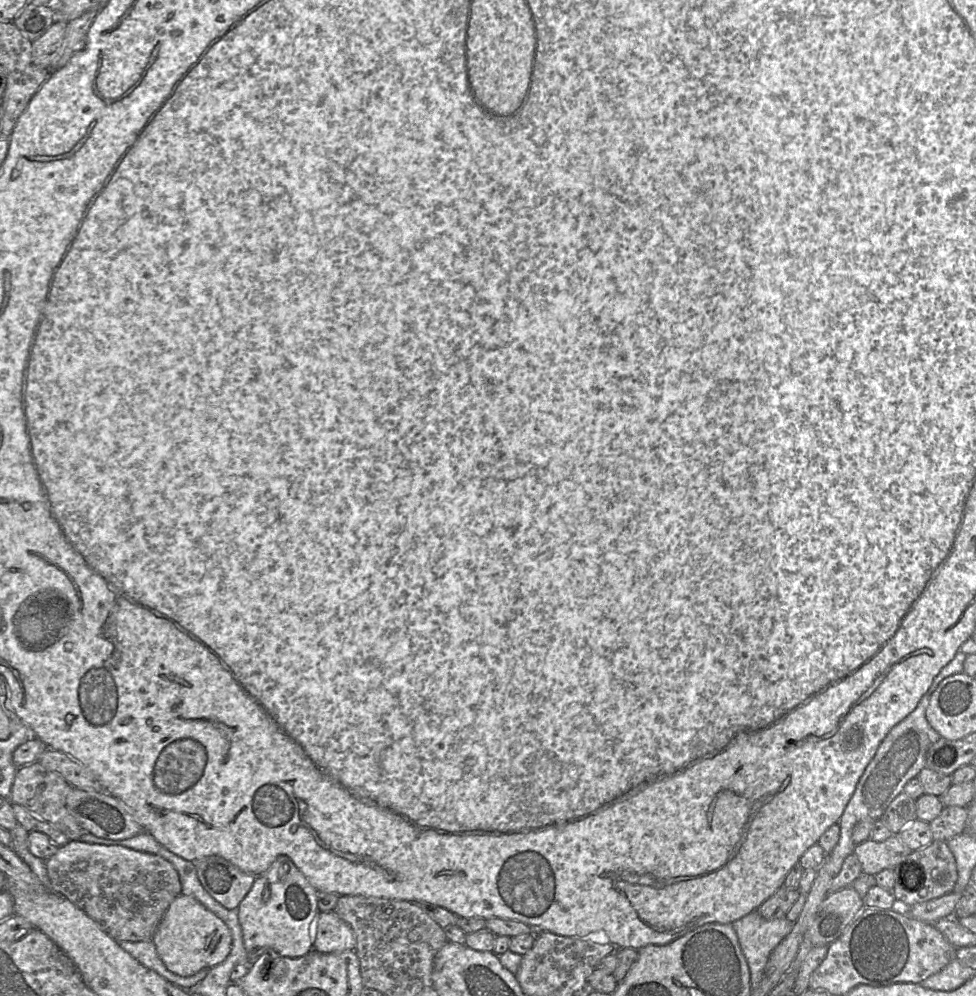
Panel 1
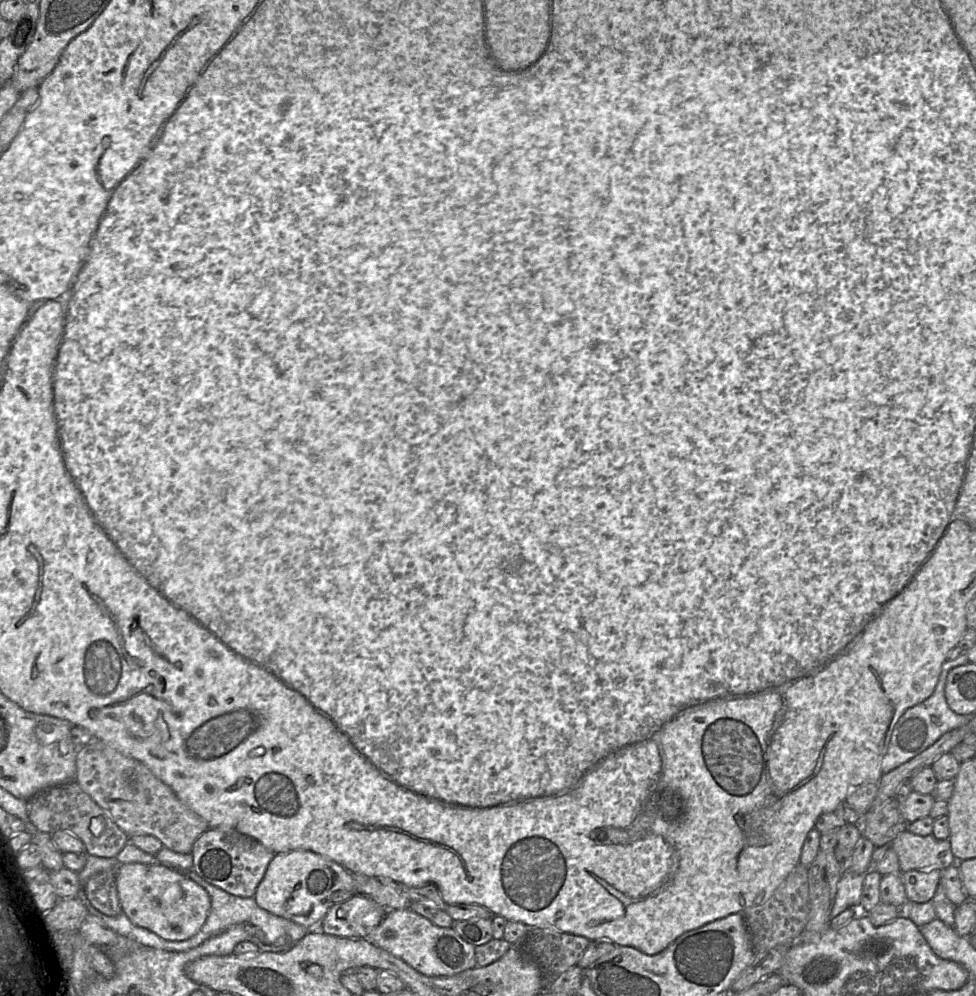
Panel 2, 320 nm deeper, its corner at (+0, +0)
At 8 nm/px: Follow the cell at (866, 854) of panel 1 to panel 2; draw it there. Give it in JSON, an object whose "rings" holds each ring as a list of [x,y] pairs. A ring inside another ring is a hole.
{"rings":[[[905,830],[891,842],[891,849],[898,855],[901,873],[943,870],[958,862],[952,853],[950,841],[939,840],[932,834],[920,836]]]}

